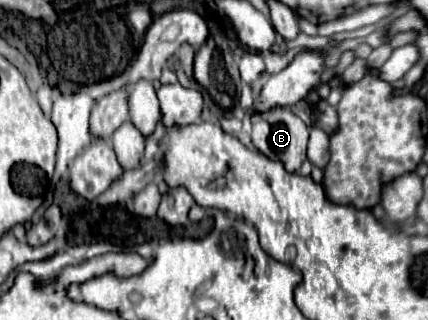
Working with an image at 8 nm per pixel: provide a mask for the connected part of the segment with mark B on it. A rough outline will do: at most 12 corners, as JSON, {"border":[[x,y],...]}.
{"border":[[289,108],[251,114],[251,138],[269,160],[297,172],[309,126]]}

